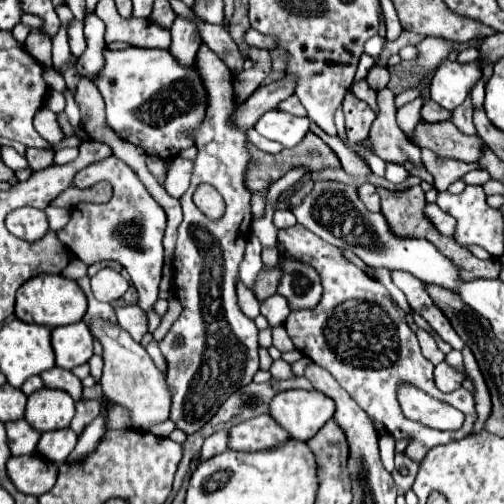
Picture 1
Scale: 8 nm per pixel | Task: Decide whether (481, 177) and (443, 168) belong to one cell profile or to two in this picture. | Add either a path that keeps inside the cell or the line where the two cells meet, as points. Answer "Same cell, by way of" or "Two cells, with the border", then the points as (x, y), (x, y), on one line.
Two cells, with the border (461, 180), (463, 176), (468, 175), (471, 171), (477, 170), (479, 167)

